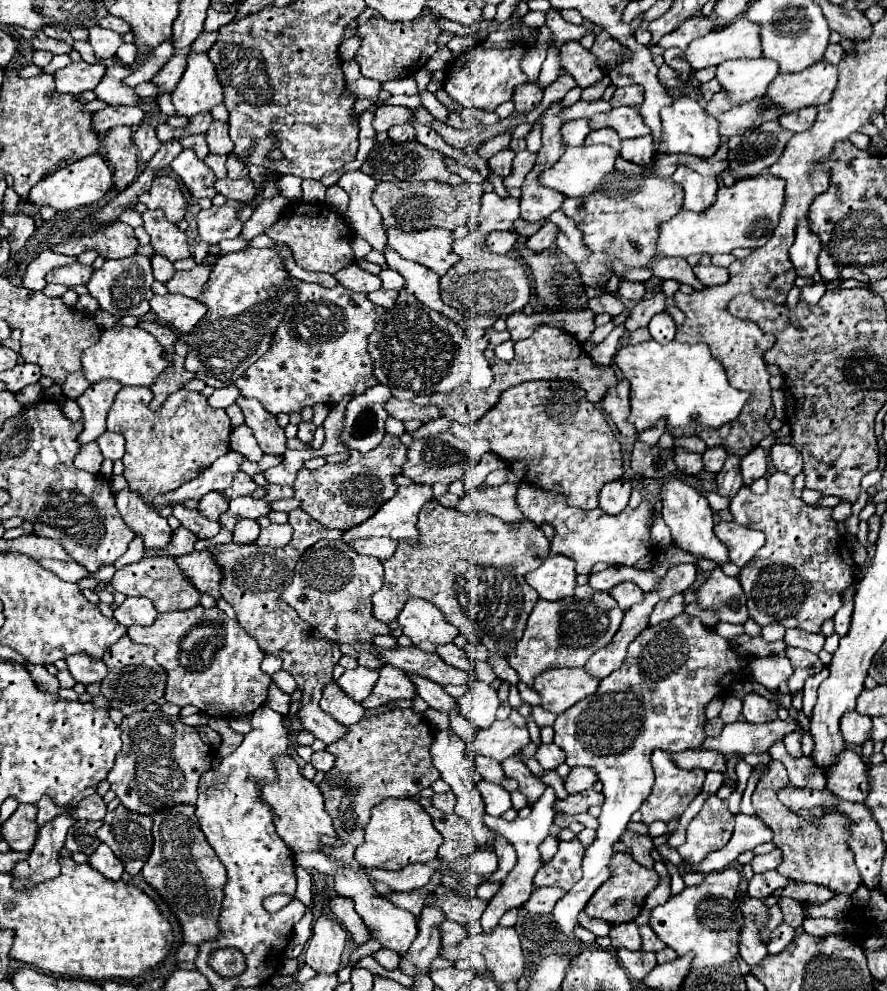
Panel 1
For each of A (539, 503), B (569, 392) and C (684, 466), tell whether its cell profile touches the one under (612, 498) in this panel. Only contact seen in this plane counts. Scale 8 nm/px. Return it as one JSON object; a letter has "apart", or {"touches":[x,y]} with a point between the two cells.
{"A":{"touches":[612,512]},"B":{"touches":[604,485]},"C":"apart"}

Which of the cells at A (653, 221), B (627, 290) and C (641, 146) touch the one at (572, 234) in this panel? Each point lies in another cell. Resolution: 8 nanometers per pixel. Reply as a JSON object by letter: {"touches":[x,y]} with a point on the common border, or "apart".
{"A":{"touches":[580,232]},"B":"apart","C":"apart"}

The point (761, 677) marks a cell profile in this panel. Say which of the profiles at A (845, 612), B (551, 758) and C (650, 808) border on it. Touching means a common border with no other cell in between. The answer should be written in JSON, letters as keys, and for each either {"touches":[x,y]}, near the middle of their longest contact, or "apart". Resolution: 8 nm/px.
{"A":"apart","B":{"touches":[561,749]},"C":{"touches":[652,772]}}

